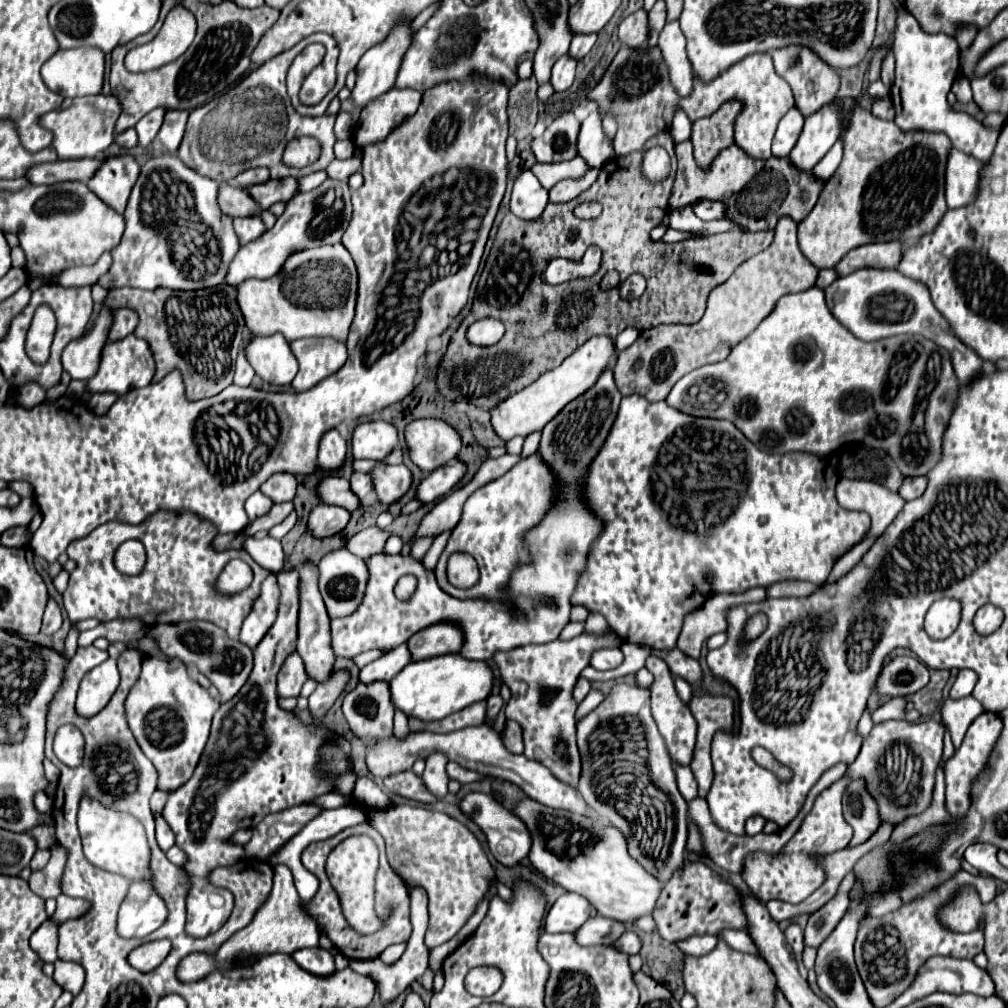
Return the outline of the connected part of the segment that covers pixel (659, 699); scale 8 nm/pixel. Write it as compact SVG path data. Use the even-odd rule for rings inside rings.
M650 655L646 661L646 669L654 675L654 681L650 685L650 701L652 701L652 717L658 725L660 735L666 741L666 749L672 757L672 763L676 765L688 765L692 761L692 751L694 751L694 741L696 741L696 721L688 709L688 705L678 697L674 683L672 683L672 673L666 665L664 659Z

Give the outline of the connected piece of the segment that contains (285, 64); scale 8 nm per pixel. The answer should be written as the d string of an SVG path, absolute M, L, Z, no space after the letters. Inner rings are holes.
M314 33L294 45L292 49L272 57L268 63L260 65L254 69L248 77L244 77L234 89L228 93L212 99L210 103L202 105L200 109L190 111L184 141L180 143L180 149L176 155L194 169L196 173L214 179L214 181L230 181L238 173L252 169L252 167L266 167L270 169L272 179L282 179L282 177L304 177L308 173L326 169L332 159L334 159L334 115L322 115L322 117L302 117L294 111L290 105L290 99L286 95L286 71L292 63L292 59L310 43L322 43L326 47L326 55L318 67L312 69L312 73L304 79L302 91L316 91L316 93L328 93L336 81L336 59L338 59L338 45L332 41L330 35L326 33ZM296 137L314 137L320 143L320 159L314 163L298 169L298 167L288 167L282 163L282 153L288 141Z

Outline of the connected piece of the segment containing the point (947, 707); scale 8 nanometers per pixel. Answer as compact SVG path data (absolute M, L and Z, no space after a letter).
M964 697L964 699L958 699L958 701L952 701L948 699L942 707L942 721L948 725L950 729L950 735L952 735L952 743L954 747L958 747L964 739L964 733L966 729L970 727L970 723L982 713L982 705L972 697Z

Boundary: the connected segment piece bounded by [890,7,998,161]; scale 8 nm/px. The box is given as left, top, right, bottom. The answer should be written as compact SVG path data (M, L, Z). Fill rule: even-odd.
M900 7L898 9L898 21L896 21L896 39L894 39L894 45L892 45L892 53L896 57L896 79L894 79L894 85L890 89L890 97L898 97L900 101L894 101L894 107L896 107L896 125L904 131L928 131L928 133L944 133L950 137L952 145L956 149L962 149L962 153L966 155L972 155L980 161L988 161L994 153L994 147L996 147L996 141L998 141L998 129L994 127L986 127L982 121L974 119L972 115L968 115L966 111L956 111L948 101L946 101L946 95L950 91L950 81L954 81L958 77L960 72L960 48L958 43L954 41L954 37L946 35L946 33L926 33L922 31L922 27L918 25L918 21L904 9Z

